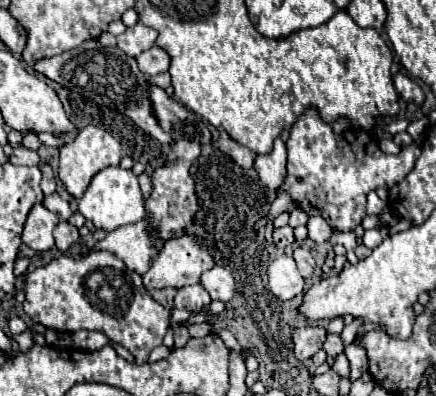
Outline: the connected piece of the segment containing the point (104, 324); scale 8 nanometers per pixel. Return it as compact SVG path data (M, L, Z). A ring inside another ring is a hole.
M92 252L80 260L70 256L60 256L46 266L40 266L28 274L26 280L26 300L24 312L46 328L54 328L58 332L76 332L76 330L94 330L102 332L112 344L124 346L132 356L134 364L146 364L150 352L162 344L164 334L170 326L170 310L158 304L142 284L140 274L128 270L122 260L118 260L110 252Z

